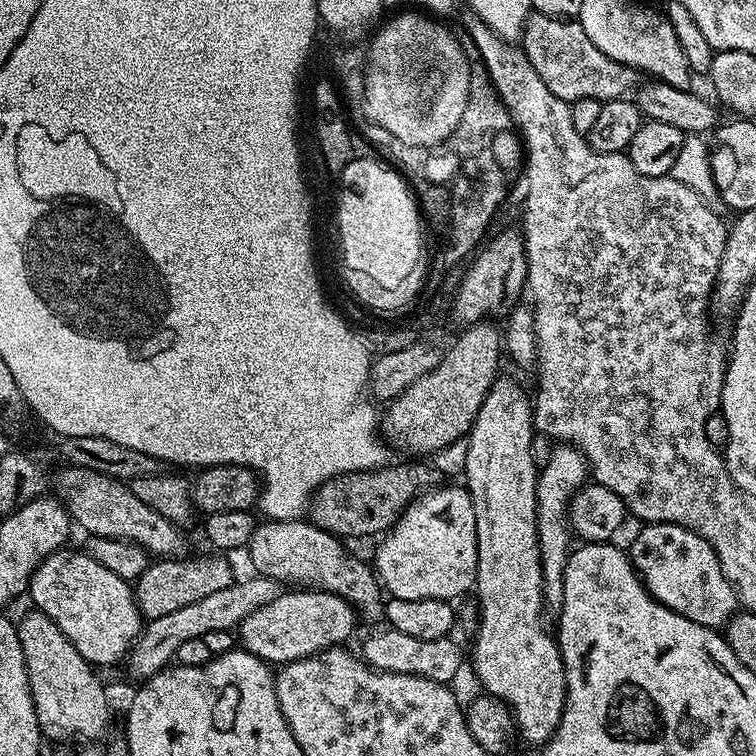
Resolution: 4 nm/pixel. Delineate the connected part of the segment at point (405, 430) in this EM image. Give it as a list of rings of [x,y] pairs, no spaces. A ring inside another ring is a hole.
[[[479,322],[471,324],[463,329],[460,341],[452,349],[441,355],[438,366],[430,370],[418,382],[414,382],[395,400],[387,405],[388,408],[382,412],[382,436],[393,449],[405,448],[408,452],[429,452],[435,454],[441,452],[446,446],[454,442],[464,440],[472,430],[472,424],[478,418],[478,410],[482,410],[482,402],[488,397],[492,384],[498,378],[496,372],[500,368],[500,356],[502,360],[502,332],[498,327]]]

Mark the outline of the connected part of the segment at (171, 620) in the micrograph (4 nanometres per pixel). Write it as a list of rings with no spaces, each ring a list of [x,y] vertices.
[[[252,574],[249,580],[244,580],[241,584],[240,581],[234,582],[230,586],[226,586],[226,590],[217,590],[215,594],[209,594],[207,598],[201,598],[199,602],[190,602],[190,606],[181,606],[179,610],[174,610],[170,614],[162,614],[162,618],[147,621],[141,627],[140,634],[131,648],[128,649],[126,665],[128,664],[129,674],[137,676],[137,681],[140,682],[147,680],[149,676],[158,675],[161,670],[173,663],[178,646],[182,646],[182,642],[190,642],[190,638],[202,638],[206,634],[210,634],[210,630],[235,629],[250,614],[254,614],[254,610],[266,606],[266,602],[274,602],[274,598],[280,595],[281,591],[281,581],[272,580],[269,576]]]

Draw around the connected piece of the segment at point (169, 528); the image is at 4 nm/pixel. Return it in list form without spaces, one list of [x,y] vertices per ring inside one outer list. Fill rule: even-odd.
[[[64,466],[57,476],[55,473],[54,495],[67,510],[73,525],[88,532],[89,537],[128,540],[156,558],[172,558],[179,553],[176,551],[180,548],[181,529],[162,518],[162,514],[150,510],[150,506],[134,495],[125,481],[98,474],[98,470]]]

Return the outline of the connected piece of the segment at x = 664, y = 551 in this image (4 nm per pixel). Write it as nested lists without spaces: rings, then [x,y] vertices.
[[[645,523],[644,528],[632,540],[632,548],[630,547],[630,555],[633,564],[638,566],[638,575],[641,582],[644,584],[644,589],[648,591],[662,606],[666,606],[670,610],[674,610],[678,614],[682,614],[690,622],[698,622],[707,628],[714,628],[717,630],[723,629],[728,621],[736,615],[738,611],[738,601],[736,599],[736,591],[732,589],[732,583],[726,578],[726,574],[722,574],[722,566],[718,562],[718,558],[714,554],[714,550],[710,546],[710,542],[706,542],[706,538],[702,538],[698,534],[694,534],[690,530],[686,530],[677,524],[650,524]]]

